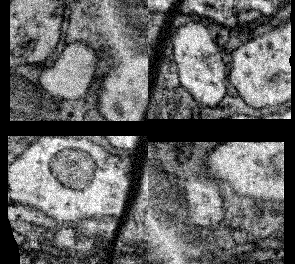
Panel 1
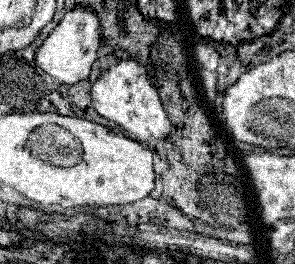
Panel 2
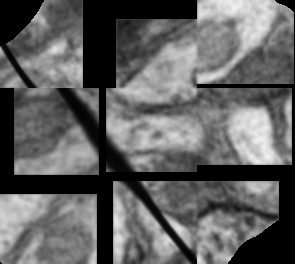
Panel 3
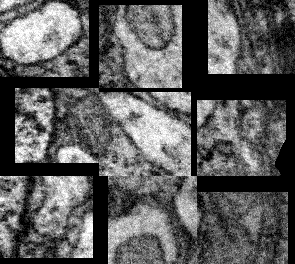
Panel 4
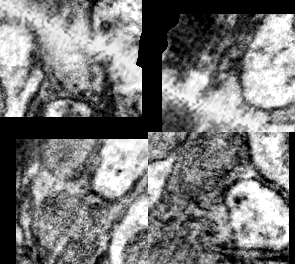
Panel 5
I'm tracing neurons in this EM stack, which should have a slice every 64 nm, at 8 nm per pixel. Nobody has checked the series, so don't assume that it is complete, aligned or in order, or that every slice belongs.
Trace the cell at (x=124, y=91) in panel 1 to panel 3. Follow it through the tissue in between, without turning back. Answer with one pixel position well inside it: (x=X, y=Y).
(x=190, y=134)

